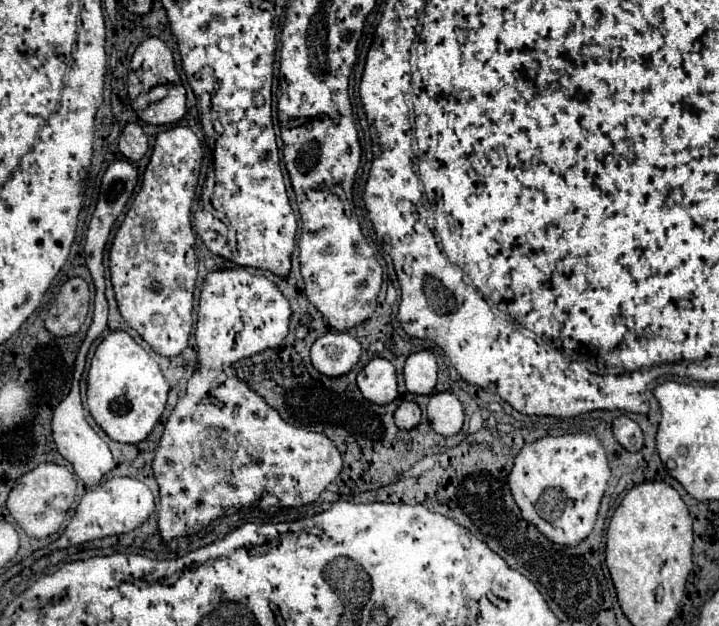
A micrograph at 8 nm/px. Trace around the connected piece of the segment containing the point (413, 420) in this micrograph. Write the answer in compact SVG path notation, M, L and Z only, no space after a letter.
M404 401L394 413L394 421L400 429L414 429L420 423L420 407L414 401Z

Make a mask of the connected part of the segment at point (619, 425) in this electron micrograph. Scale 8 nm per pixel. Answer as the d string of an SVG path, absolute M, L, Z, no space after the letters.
M626 415L616 417L614 423L612 423L612 431L614 431L614 437L618 439L618 443L624 449L640 451L640 447L642 447L642 429L630 417L626 417Z

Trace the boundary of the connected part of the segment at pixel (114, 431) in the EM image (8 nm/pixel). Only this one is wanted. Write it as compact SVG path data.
M114 331L98 345L92 357L86 395L90 415L104 433L112 441L134 445L144 441L160 419L166 407L168 383L158 363L126 331Z

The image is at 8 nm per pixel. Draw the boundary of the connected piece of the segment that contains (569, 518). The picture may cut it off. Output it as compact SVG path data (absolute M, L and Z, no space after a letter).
M580 433L542 437L524 445L514 459L508 485L528 523L536 525L550 541L572 547L592 533L608 479L610 465L602 443L592 435Z

